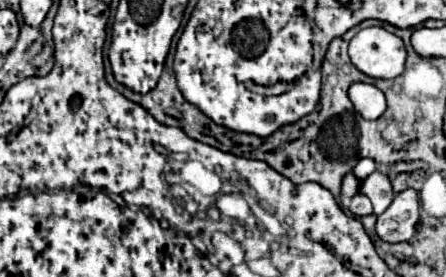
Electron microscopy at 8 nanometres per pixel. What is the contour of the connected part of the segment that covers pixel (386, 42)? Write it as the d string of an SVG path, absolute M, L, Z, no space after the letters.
M371 26L351 38L349 58L371 78L397 78L405 68L403 40L381 26Z

